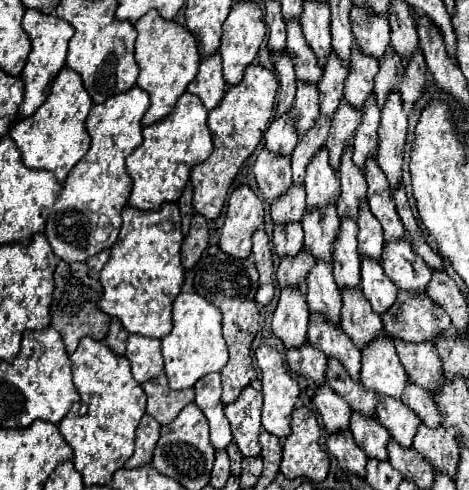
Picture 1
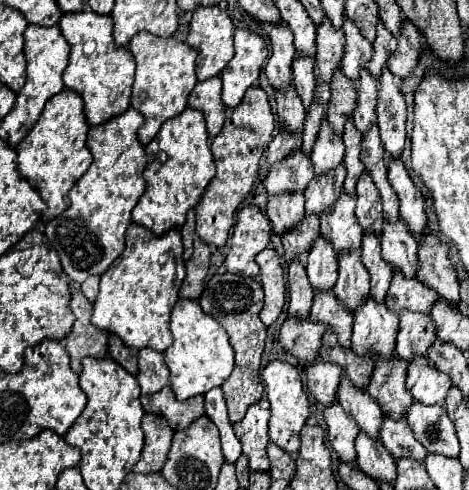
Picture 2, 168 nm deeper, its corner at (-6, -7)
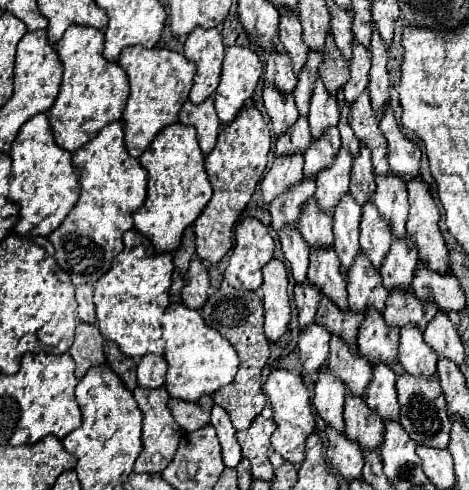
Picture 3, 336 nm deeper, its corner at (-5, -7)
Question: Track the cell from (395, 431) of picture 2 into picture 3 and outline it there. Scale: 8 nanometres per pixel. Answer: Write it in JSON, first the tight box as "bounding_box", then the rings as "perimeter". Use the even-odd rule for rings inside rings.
{"bounding_box":[366,363,398,419],"perimeter":[[[378,363],[374,367],[374,377],[370,381],[370,387],[366,389],[366,403],[380,419],[398,419],[398,397],[396,397],[396,375],[390,371],[390,367]]]}

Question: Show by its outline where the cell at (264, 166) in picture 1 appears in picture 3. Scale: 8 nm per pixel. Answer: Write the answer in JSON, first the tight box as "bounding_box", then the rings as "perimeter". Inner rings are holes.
{"bounding_box":[264,87,298,135],"perimeter":[[[264,87],[264,107],[272,119],[272,127],[278,135],[286,133],[298,121],[298,109],[292,95],[282,95],[274,87]]]}

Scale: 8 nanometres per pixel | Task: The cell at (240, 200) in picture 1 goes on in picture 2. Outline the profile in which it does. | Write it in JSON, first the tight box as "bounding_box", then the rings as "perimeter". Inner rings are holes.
{"bounding_box":[225,205,271,277],"perimeter":[[[247,205],[239,211],[237,215],[237,223],[233,227],[233,235],[231,235],[231,251],[225,257],[225,267],[229,273],[241,273],[247,277],[257,277],[259,273],[259,265],[255,263],[255,255],[259,251],[263,251],[269,245],[269,237],[271,237],[271,225],[269,219],[263,215],[263,211],[255,205]]]}

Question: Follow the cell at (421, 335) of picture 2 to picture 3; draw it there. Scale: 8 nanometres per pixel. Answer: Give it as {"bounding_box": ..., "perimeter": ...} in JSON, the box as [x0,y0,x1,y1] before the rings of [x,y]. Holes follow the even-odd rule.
{"bounding_box":[382,291,438,331],"perimeter":[[[390,291],[382,317],[392,327],[402,329],[402,325],[414,323],[420,331],[424,331],[436,313],[438,313],[438,307],[434,307],[434,303],[430,303],[430,301],[418,303],[418,299],[414,297],[412,291],[408,291],[408,293]]]}

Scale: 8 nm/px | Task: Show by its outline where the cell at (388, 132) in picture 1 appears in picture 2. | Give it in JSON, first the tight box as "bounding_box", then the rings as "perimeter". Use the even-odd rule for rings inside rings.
{"bounding_box":[377,67,407,157],"perimeter":[[[383,67],[379,77],[379,97],[377,97],[377,125],[381,129],[381,139],[387,149],[387,157],[399,157],[405,145],[405,121],[407,121],[407,107],[405,99],[397,89],[395,77]]]}

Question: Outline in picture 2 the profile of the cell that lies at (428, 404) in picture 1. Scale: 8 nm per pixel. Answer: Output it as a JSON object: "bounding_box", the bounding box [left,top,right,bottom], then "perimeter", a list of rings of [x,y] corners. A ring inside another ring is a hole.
{"bounding_box":[407,355,451,405],"perimeter":[[[415,355],[411,359],[407,369],[407,389],[411,391],[413,399],[425,405],[441,403],[451,385],[451,377],[431,365],[427,355]]]}

